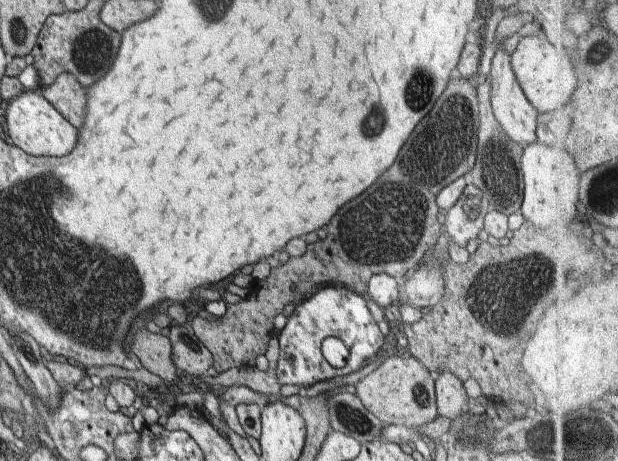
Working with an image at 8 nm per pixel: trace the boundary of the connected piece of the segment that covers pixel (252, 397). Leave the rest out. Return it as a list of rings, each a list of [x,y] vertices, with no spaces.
[[[231,386],[227,391],[219,398],[220,410],[222,412],[225,423],[230,427],[234,433],[237,433],[240,437],[246,438],[247,434],[242,430],[240,423],[237,419],[235,407],[238,405],[266,405],[272,404],[276,400],[273,396],[268,396],[264,393],[260,393],[242,386]]]

